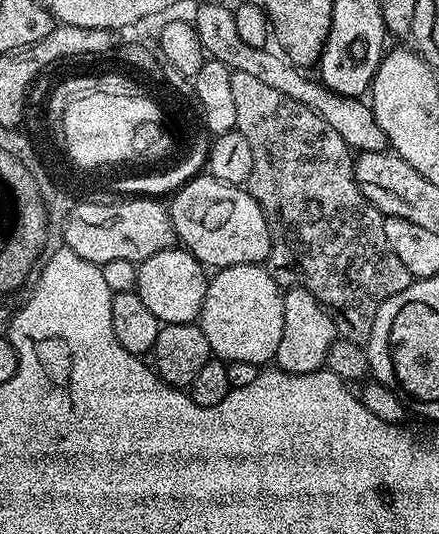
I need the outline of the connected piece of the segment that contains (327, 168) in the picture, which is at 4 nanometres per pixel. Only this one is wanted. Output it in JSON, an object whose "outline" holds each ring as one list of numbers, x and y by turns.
{"outline":[[244,71,231,72,231,91,235,98,236,132,241,133,243,139,247,139,248,145,251,146,253,170,251,171,251,179,247,188,249,194,255,199,255,203,259,203,259,207,265,213,265,218,269,224,269,234,273,244,267,262,269,274,282,287,296,287,311,291,311,295,315,295,315,299,319,299,319,303,329,310,329,316,336,323,338,334,344,340,358,343,368,342,371,327,375,323,375,315,379,311,379,307,383,307,383,303,387,299,391,299,391,295,403,291,415,279,407,271,407,267,403,267,402,261,399,260,399,255,395,255,395,251,391,251,391,243,387,243,385,217,364,197,363,191,357,185,354,173,355,157,348,143,339,135,339,131,335,131,335,127,328,125,315,111,311,111,303,103,283,95,283,91,275,91,275,87,267,87,267,83,254,79,252,75,246,75]]}

